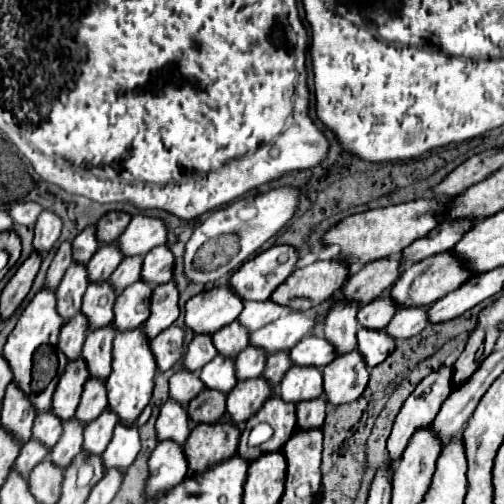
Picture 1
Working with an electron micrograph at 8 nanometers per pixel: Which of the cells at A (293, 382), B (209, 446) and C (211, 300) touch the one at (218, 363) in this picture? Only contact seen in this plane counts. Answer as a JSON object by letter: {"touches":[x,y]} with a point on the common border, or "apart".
{"A":"apart","B":"apart","C":"apart"}

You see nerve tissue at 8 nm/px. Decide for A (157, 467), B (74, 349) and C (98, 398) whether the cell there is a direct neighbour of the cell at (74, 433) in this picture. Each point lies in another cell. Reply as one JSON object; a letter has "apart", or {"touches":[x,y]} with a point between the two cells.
{"A":"apart","B":"apart","C":{"touches":[79,420]}}

